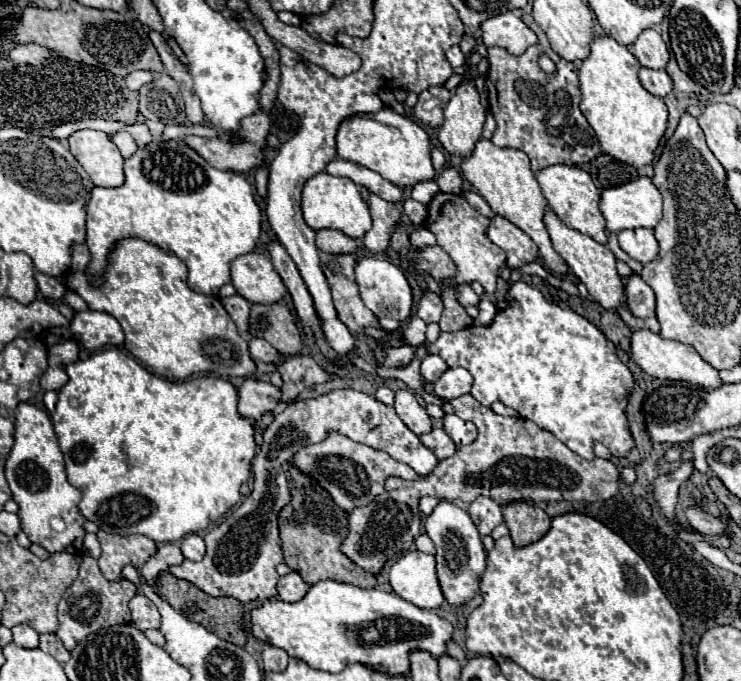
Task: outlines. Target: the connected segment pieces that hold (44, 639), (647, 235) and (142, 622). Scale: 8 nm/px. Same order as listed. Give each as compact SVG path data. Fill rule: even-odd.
M40 634L40 650L54 656L60 664L70 660L70 652L62 646L62 642L56 634Z
M634 228L634 230L622 230L618 234L620 248L640 264L648 264L658 254L658 242L648 228Z
M140 592L130 600L130 610L132 610L132 624L138 630L150 630L160 626L160 614L158 608Z

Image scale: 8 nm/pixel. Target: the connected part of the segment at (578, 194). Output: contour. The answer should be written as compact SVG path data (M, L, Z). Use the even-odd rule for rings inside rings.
M558 164L558 166L548 166L544 168L540 174L536 174L536 180L540 182L540 188L544 192L544 198L548 200L548 206L556 212L556 216L570 228L588 234L590 238L594 238L600 244L606 244L606 226L604 226L604 216L598 210L598 202L600 202L600 192L594 186L592 178L588 172L580 170L578 166L566 166L566 164Z

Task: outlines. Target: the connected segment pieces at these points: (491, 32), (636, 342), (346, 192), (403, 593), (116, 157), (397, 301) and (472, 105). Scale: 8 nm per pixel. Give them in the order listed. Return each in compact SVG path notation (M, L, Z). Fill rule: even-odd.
M504 12L484 20L482 42L484 46L508 48L510 54L520 56L530 44L536 44L538 38L514 12Z
M648 328L632 332L632 336L630 336L630 360L636 362L652 378L658 378L664 382L666 380L672 380L672 382L684 380L684 382L692 382L696 386L702 386L706 390L720 386L718 372L710 364L706 364L692 346L686 346L686 344L676 342L676 340L666 340L660 334L650 332Z
M320 172L312 176L302 190L302 212L304 220L312 230L322 230L322 228L334 228L344 232L350 238L362 238L368 228L372 228L370 212L368 206L364 204L358 186L348 180L348 178L338 178L338 176L328 176L326 172Z
M420 550L406 552L390 568L390 586L406 602L418 608L440 608L444 594L436 578L434 556Z
M80 130L68 138L70 152L90 174L92 182L102 188L124 184L124 158L114 142L100 130Z
M358 258L356 264L356 282L360 286L360 296L364 304L378 316L378 318L396 318L408 320L412 312L412 288L404 276L404 272L388 260L380 258Z
M466 80L462 82L454 96L450 98L450 102L444 106L444 124L438 128L438 140L440 144L450 152L450 154L456 154L456 156L470 156L472 154L472 148L474 144L480 140L480 134L482 134L482 124L484 124L484 106L480 104L480 94L474 86L474 82Z

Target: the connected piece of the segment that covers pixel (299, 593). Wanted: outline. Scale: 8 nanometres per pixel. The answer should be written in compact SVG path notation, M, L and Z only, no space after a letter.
M290 572L288 576L282 576L278 582L278 596L284 602L298 602L306 596L310 586L300 578L298 572Z

